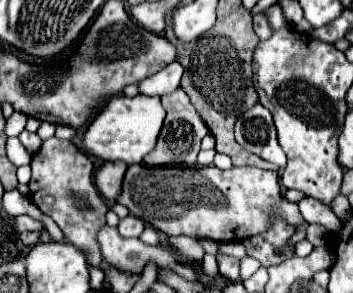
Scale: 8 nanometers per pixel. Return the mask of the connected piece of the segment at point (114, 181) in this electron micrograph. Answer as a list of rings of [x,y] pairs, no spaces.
[[[104,162],[94,170],[94,184],[106,200],[114,200],[118,196],[126,168],[128,166],[124,162]]]

